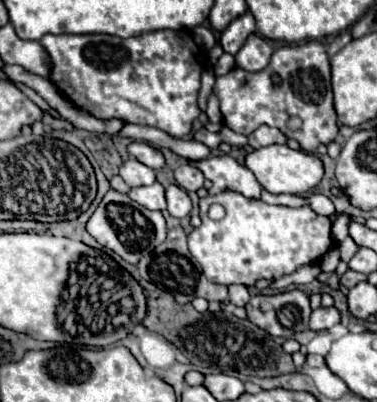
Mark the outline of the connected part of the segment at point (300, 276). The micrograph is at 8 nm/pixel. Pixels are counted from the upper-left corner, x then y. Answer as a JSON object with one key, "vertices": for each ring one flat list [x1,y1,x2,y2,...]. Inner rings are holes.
{"vertices":[[307,265,307,267,297,269,293,275,287,275,287,277,283,277,283,279,279,279,277,285,273,285,273,287,277,287,277,289,285,289,285,287,289,287,289,285,297,285,297,283,311,283,311,281,317,279,319,273,321,273,319,265]]}

